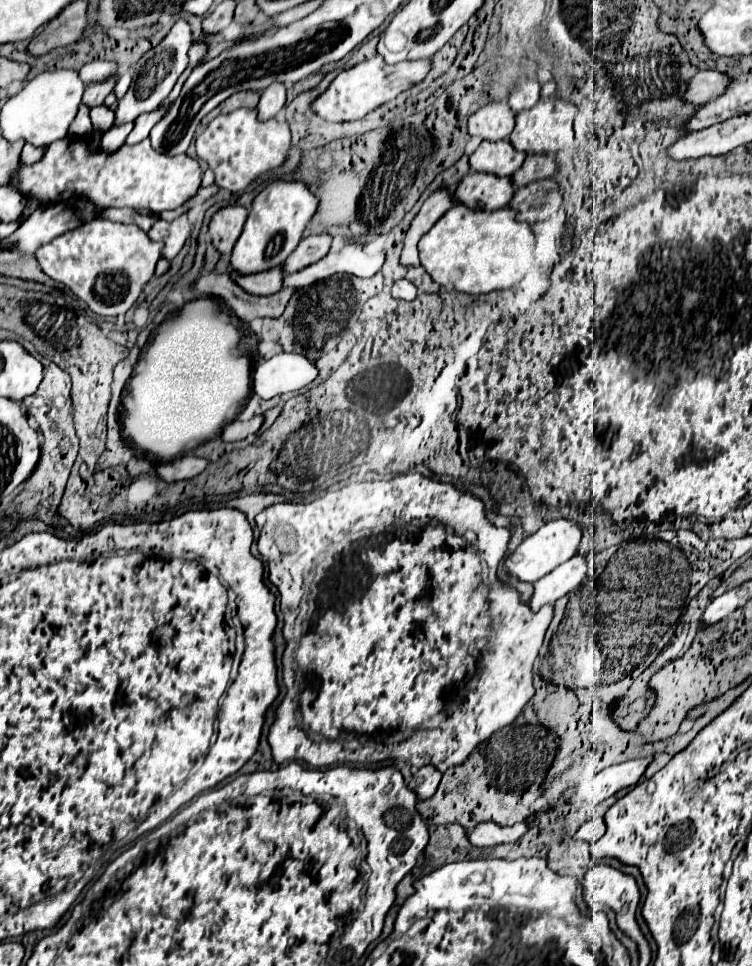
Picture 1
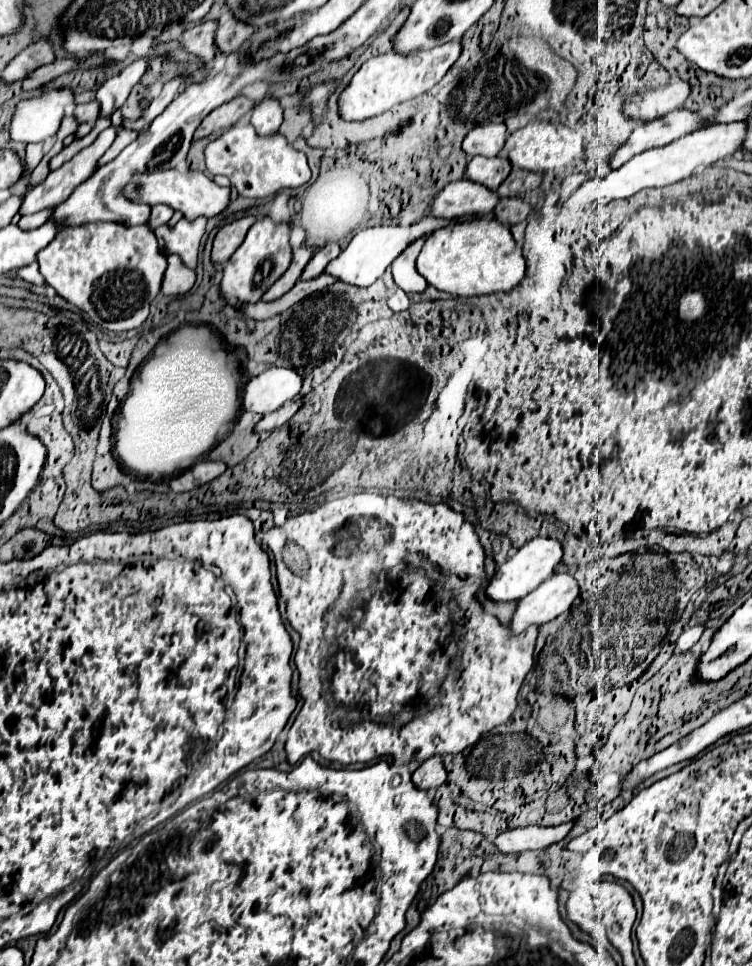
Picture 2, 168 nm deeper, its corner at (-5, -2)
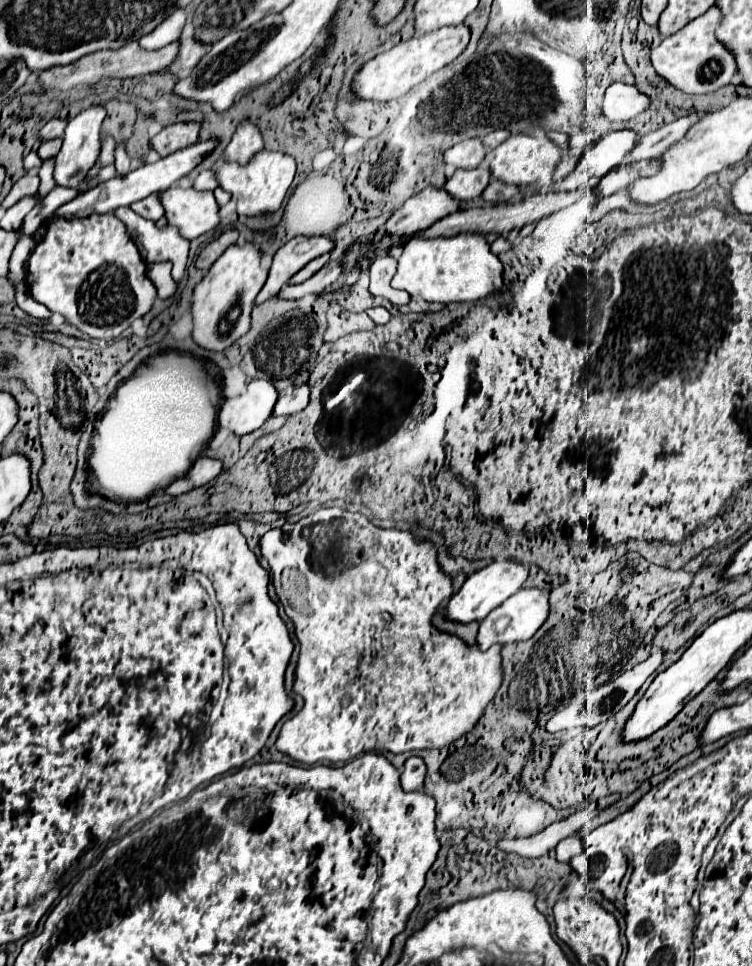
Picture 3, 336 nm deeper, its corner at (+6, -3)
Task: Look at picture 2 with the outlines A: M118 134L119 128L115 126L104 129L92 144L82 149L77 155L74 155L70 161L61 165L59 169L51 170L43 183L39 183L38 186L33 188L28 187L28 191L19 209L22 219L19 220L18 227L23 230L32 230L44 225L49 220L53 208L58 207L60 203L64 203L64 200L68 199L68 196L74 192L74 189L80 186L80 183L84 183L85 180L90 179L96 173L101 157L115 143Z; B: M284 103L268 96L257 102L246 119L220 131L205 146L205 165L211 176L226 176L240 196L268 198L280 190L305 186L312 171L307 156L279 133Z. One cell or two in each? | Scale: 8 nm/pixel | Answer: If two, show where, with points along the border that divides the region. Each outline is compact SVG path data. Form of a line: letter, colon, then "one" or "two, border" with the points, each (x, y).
A: two, border (52, 209), (45, 208), (22, 216)
B: two, border (247, 117), (249, 123), (259, 134), (263, 135), (272, 131), (278, 132)

